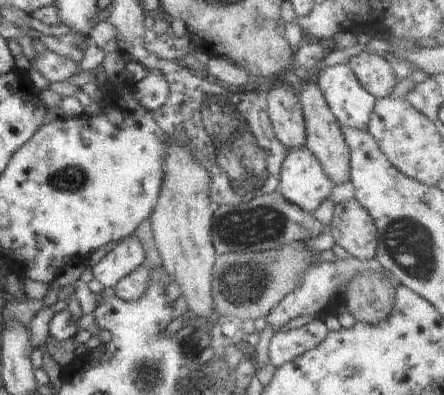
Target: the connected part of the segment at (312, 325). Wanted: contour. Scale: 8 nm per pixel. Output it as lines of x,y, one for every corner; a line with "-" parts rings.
320,319
310,320
300,328
276,332
268,346
270,363
279,367
285,362
291,362
308,350
316,348
328,333
325,321

